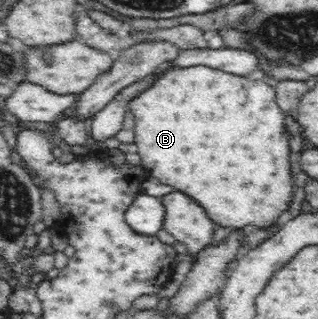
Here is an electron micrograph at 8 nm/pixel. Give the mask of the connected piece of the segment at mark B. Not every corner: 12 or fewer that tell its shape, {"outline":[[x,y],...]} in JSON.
{"outline":[[165,72],[131,100],[154,179],[214,226],[293,206],[287,115],[263,80]]}

